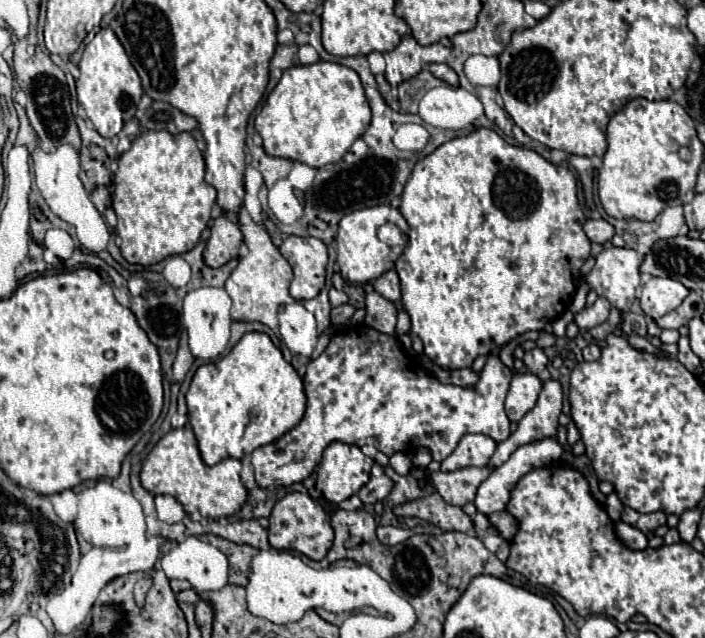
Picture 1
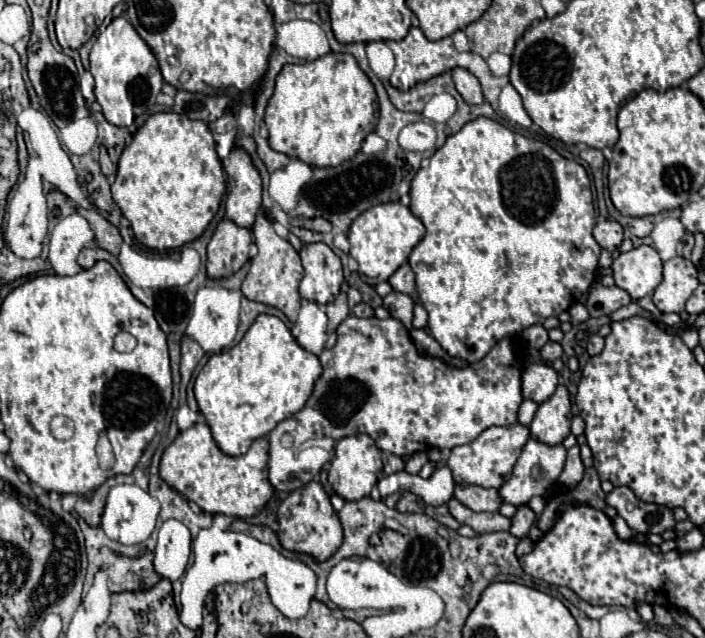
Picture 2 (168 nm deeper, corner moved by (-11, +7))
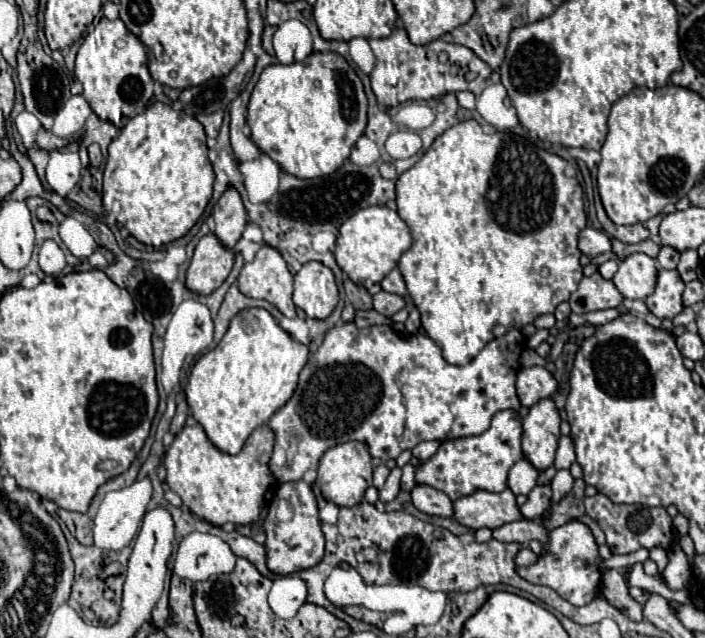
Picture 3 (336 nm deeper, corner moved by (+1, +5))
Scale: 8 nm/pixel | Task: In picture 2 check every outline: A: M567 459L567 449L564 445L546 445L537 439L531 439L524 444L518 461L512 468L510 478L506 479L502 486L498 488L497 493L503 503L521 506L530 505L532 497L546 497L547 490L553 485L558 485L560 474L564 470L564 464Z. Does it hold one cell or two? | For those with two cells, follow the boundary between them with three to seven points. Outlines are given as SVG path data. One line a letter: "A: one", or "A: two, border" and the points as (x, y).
A: one

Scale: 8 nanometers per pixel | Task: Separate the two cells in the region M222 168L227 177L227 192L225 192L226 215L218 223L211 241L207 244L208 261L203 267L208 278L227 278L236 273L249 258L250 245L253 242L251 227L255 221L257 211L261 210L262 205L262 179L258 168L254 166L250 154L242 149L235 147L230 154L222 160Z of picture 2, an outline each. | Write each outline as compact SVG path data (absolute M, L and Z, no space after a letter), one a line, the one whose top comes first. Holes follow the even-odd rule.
M235 146L222 160L222 168L227 177L225 216L236 225L251 229L262 205L263 186L258 168L245 149Z
M223 219L211 236L207 244L208 261L203 267L208 278L227 278L250 260L251 229L240 227L231 219Z

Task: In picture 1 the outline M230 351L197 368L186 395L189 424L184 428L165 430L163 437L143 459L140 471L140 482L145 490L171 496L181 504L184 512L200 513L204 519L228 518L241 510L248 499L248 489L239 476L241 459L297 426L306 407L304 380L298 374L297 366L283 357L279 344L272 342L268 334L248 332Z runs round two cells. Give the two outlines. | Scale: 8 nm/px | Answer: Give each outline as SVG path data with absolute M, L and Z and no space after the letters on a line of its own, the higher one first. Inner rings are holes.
M248 332L230 351L199 366L186 395L188 422L195 433L201 459L207 466L217 465L226 458L241 460L250 456L259 446L278 440L297 426L305 412L304 380L298 374L297 366L283 357L279 344L272 342L268 334Z
M188 424L184 428L165 430L163 437L148 452L146 459L143 459L140 482L143 488L151 492L151 494L165 494L165 496L171 496L171 498L177 500L187 514L197 512L204 519L228 518L239 512L248 499L248 489L245 488L245 484L243 484L241 476L239 476L241 463L241 460L237 458L226 458L226 460L219 462L217 465L207 466L201 459L195 433L193 433L192 427Z

